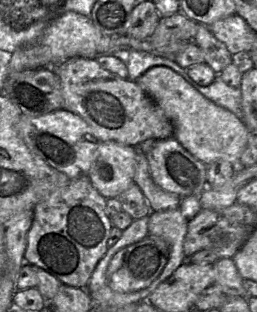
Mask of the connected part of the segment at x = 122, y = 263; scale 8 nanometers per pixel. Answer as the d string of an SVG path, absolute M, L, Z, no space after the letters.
M147 235L141 241L119 250L111 259L106 279L109 287L122 293L139 291L148 287L163 271L170 254L170 245L162 237Z

